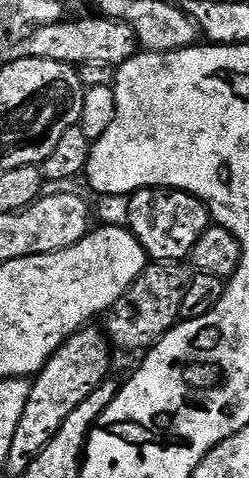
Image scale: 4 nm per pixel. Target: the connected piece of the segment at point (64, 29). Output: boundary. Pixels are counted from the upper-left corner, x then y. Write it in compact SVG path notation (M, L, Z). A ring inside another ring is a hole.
M102 17L91 18L95 19L69 20L68 18L66 21L34 28L26 36L28 39L20 45L18 54L29 59L48 59L72 65L82 65L89 61L105 61L107 65L118 68L140 50L135 31L125 21Z

